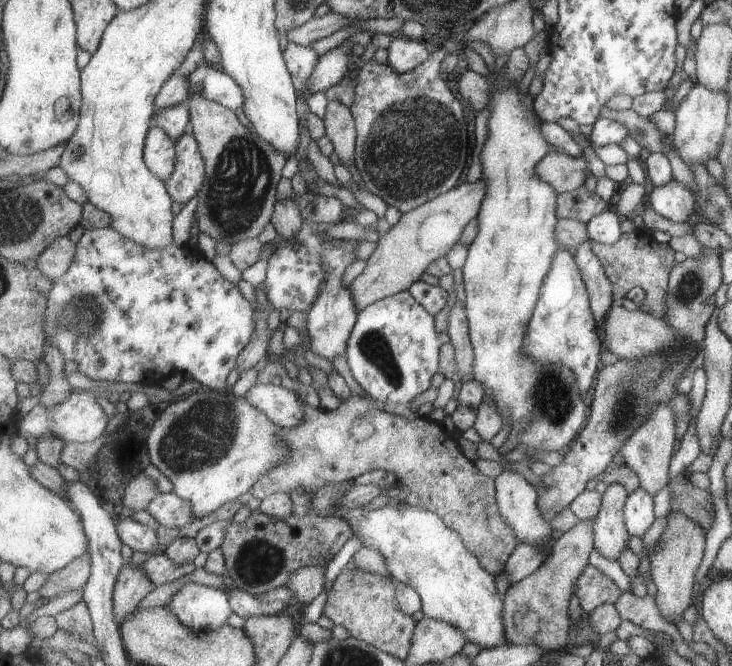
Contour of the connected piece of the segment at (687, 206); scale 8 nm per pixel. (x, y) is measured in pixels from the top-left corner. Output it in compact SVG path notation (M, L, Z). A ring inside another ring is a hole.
M673 180L649 193L649 204L657 215L675 223L687 223L696 211L696 195L681 182Z

